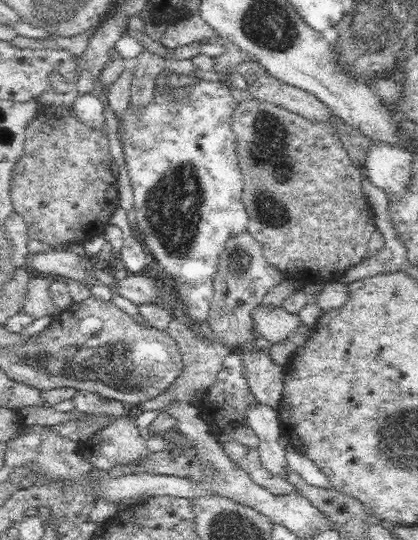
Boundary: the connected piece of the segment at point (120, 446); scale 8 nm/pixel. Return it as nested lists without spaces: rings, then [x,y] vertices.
[[[129,410],[124,416],[113,418],[106,428],[91,438],[78,443],[80,452],[94,468],[110,470],[118,464],[139,462],[150,451],[138,433],[137,411]]]

